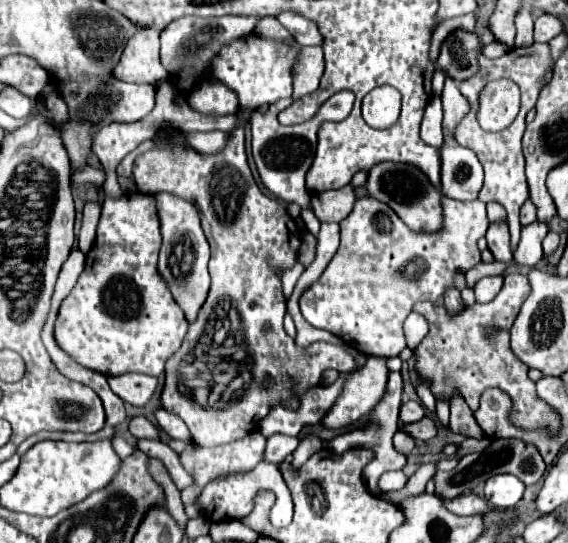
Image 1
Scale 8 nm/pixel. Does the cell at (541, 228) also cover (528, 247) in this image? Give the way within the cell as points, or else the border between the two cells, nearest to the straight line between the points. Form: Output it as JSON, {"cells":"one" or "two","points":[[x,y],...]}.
{"cells":"one","points":[[532,235]]}

